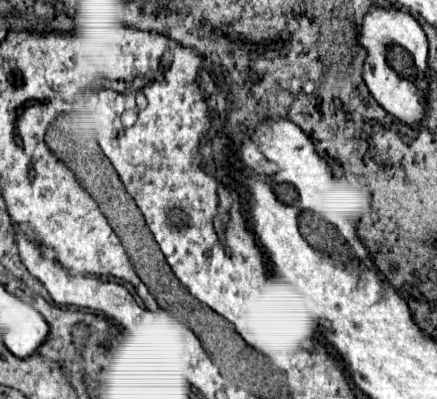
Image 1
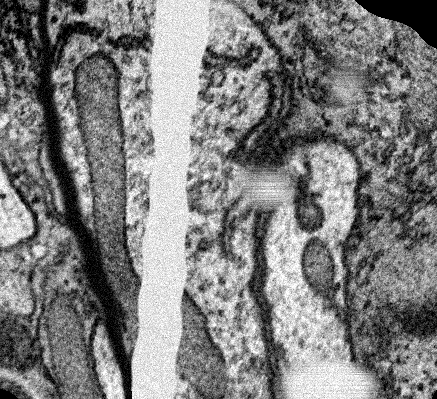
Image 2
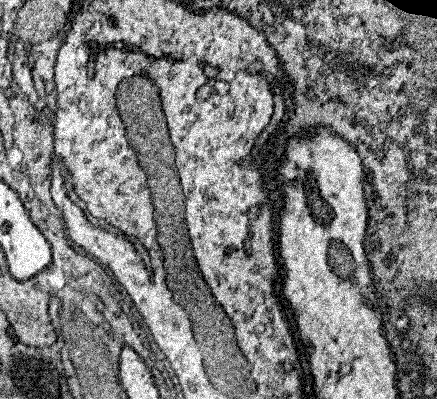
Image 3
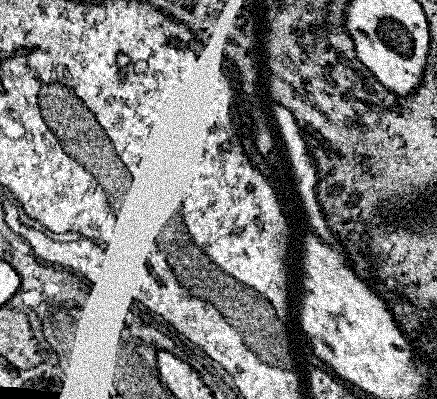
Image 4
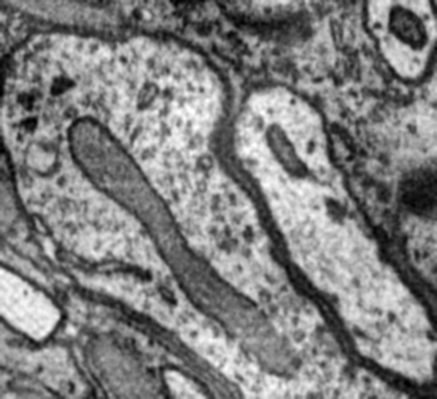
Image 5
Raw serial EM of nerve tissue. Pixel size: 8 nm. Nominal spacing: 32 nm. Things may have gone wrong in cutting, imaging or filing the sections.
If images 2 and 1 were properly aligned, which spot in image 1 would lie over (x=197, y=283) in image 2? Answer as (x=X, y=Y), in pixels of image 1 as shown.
(x=216, y=293)

